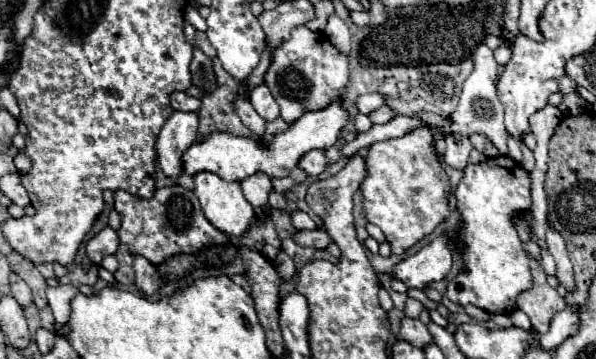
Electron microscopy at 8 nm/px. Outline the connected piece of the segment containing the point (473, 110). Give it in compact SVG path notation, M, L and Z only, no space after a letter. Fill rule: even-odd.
M481 43L471 56L474 60L474 72L466 78L462 94L460 94L460 102L458 108L452 114L452 124L438 130L438 132L464 132L464 134L474 134L480 132L484 136L488 136L500 150L500 154L506 154L506 140L508 134L504 130L504 108L496 96L496 80L498 80L498 62L494 60L492 50L484 43Z

